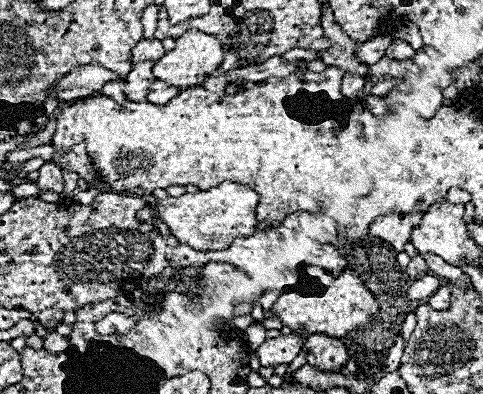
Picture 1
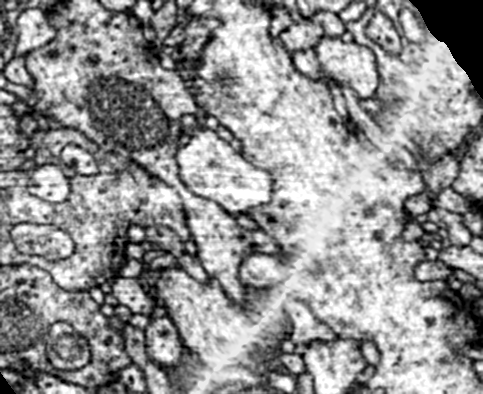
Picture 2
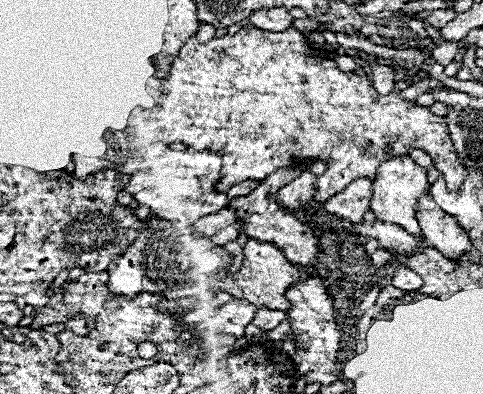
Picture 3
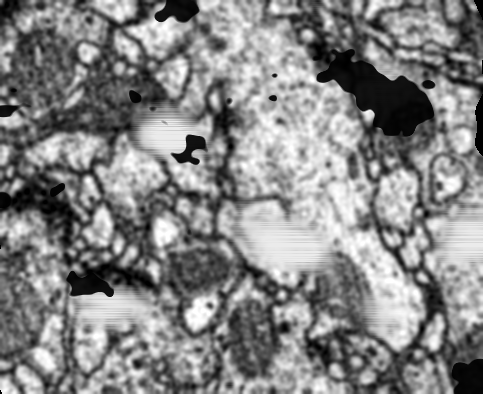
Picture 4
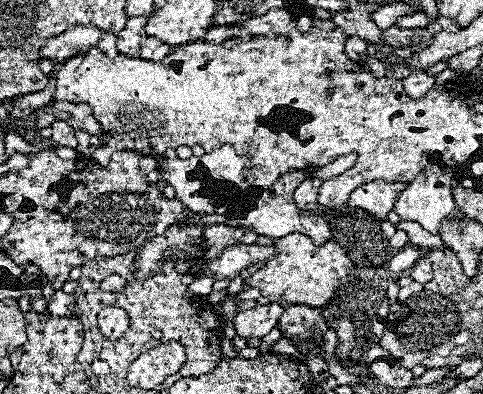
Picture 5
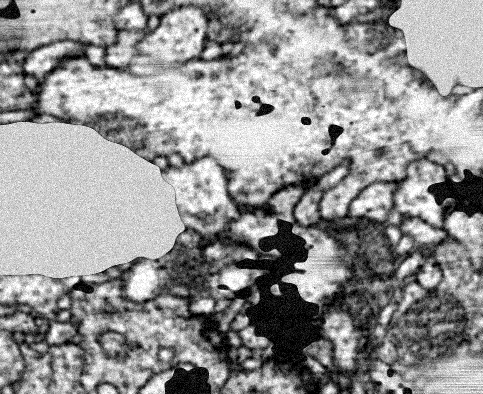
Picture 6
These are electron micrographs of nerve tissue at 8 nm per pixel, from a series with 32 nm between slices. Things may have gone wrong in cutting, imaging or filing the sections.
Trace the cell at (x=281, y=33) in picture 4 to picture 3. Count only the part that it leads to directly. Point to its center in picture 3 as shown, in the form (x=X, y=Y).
(x=261, y=100)

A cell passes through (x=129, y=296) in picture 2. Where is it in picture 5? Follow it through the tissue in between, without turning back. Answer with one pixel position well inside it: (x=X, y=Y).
(x=258, y=322)

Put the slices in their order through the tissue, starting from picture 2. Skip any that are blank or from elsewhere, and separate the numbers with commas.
2, 1, 5, 6, 4, 3

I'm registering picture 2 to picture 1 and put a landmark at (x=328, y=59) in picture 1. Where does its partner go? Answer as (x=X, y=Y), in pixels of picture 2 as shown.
(x=424, y=174)

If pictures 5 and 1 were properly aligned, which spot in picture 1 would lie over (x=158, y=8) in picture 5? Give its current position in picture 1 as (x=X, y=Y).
(x=165, y=55)

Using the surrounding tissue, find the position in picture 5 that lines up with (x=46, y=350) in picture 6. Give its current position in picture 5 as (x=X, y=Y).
(x=48, y=324)

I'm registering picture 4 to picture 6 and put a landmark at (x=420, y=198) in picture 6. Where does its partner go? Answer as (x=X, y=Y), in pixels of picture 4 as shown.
(x=152, y=33)

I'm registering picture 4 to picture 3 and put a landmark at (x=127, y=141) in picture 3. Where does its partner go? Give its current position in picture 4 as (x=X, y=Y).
(x=333, y=284)

